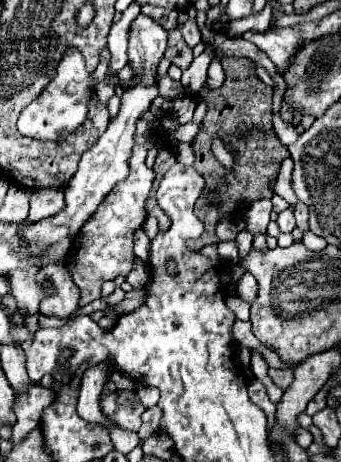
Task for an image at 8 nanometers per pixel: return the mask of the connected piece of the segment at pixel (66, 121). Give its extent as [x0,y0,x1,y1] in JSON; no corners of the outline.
[18,46,110,142]

